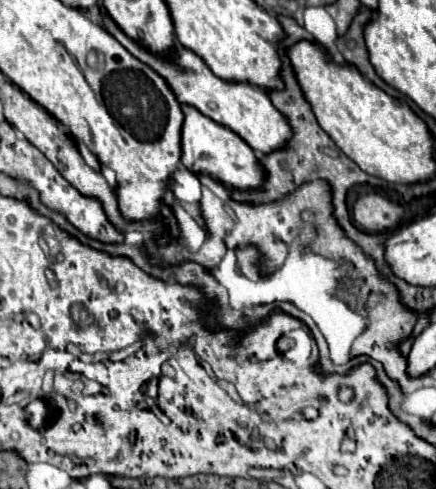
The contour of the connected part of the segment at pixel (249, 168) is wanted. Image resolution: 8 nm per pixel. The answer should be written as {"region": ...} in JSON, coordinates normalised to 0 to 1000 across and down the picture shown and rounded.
{"region":[[[417,215],[422,252],[417,252],[417,337],[440,354],[472,354],[491,358],[505,374],[541,382],[541,387],[573,387],[596,382],[606,346],[592,337],[587,313],[564,297],[537,268],[482,247],[468,231],[445,223],[440,215]]]}

